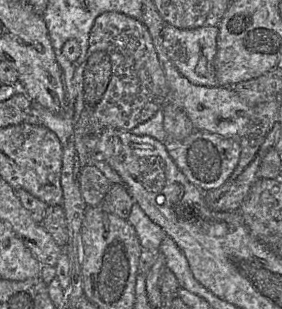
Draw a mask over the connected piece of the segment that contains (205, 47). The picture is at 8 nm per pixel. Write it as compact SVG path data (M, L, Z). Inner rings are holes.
M168 24L164 25L162 38L167 55L190 83L206 87L218 86L214 67L218 33L217 25L205 24L195 29L178 29Z

